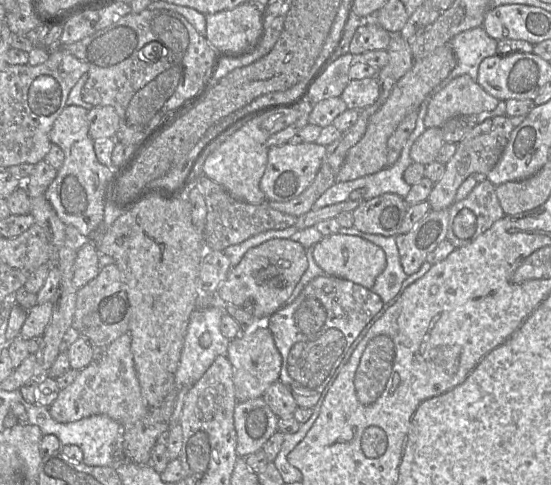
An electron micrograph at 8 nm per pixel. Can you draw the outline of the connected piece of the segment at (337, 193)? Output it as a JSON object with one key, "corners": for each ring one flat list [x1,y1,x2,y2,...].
{"corners":[[427,98,420,106,418,119,416,122,416,127,409,136,407,142,405,143,401,155,396,163,391,166,386,166,384,169,380,170,377,173,367,175,352,181,346,182,336,182,334,185,329,187,314,203,313,210,318,210,326,206,338,204,347,200,370,200,375,197,379,197,383,194,396,194,403,198,407,196,411,189,411,185,406,183,404,180,404,172,409,165,413,163,413,160,410,157,410,147,415,142,415,140,426,131,426,126,424,124,424,118,427,113,427,106,430,98]]}

